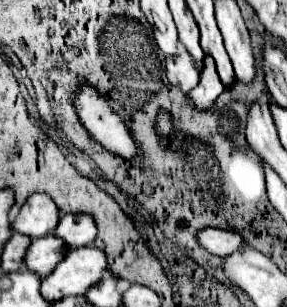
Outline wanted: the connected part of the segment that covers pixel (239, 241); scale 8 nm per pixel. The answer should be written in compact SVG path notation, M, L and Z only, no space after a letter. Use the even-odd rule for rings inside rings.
M203 229L199 233L199 241L207 251L211 251L219 257L227 257L235 249L245 247L243 235L237 231L231 231L231 229Z

